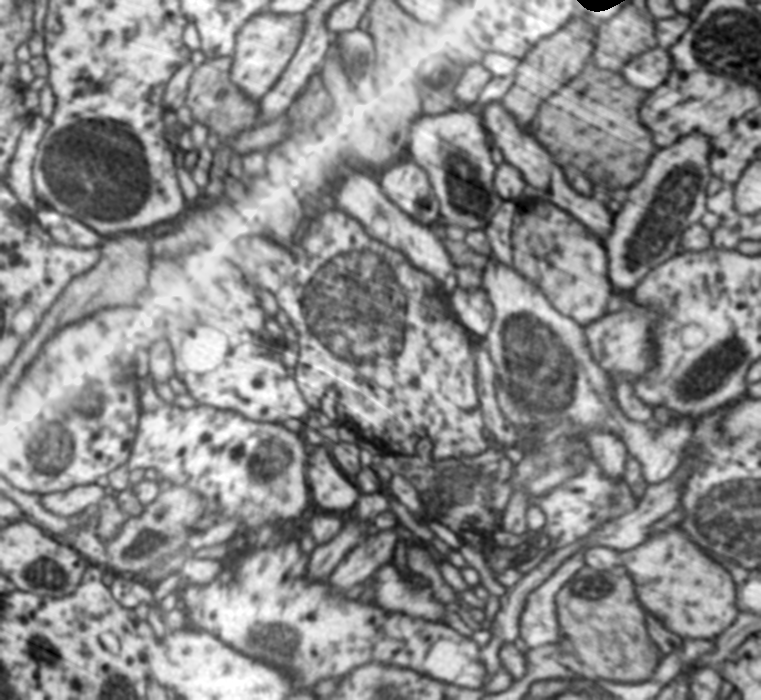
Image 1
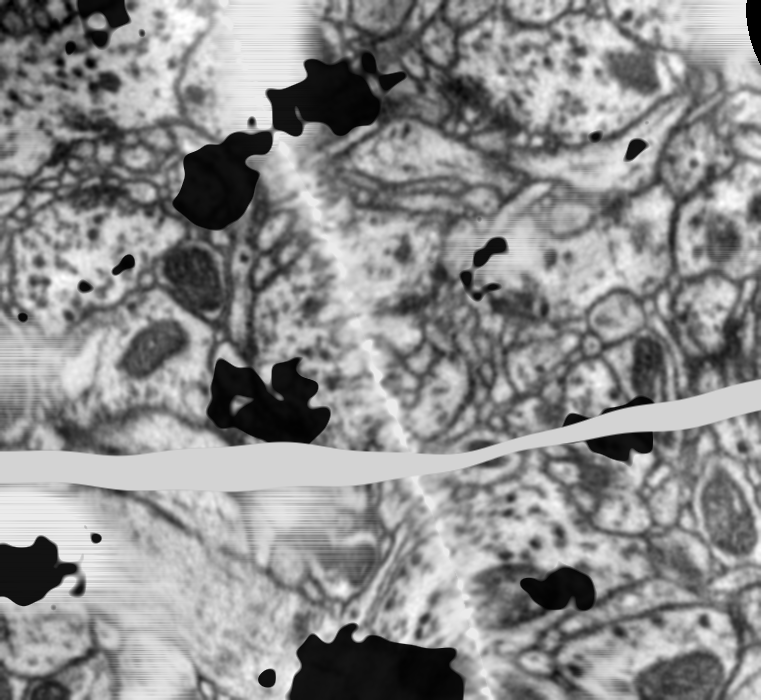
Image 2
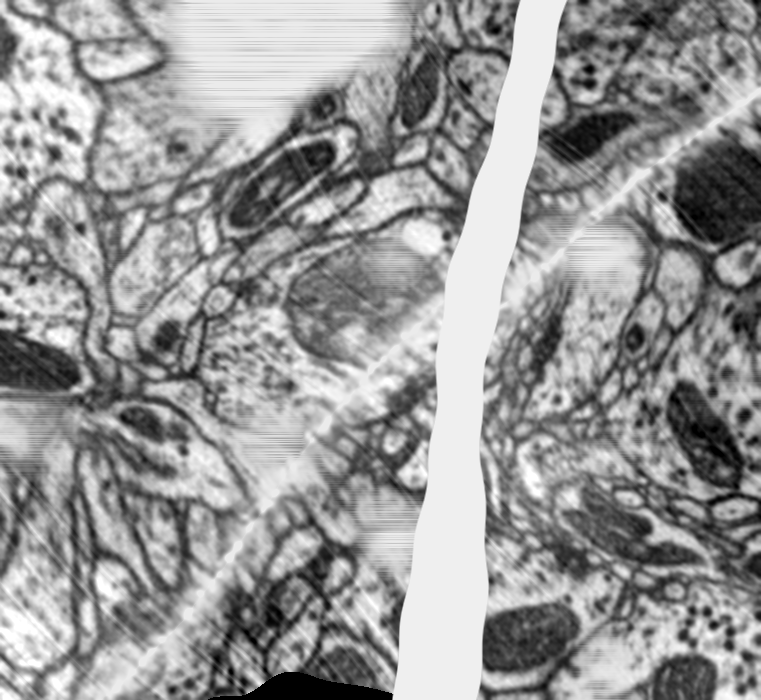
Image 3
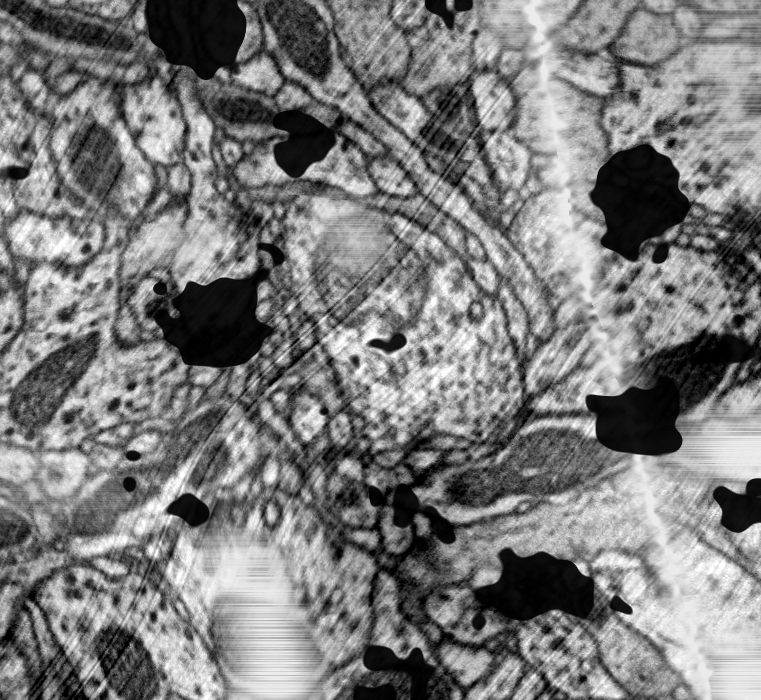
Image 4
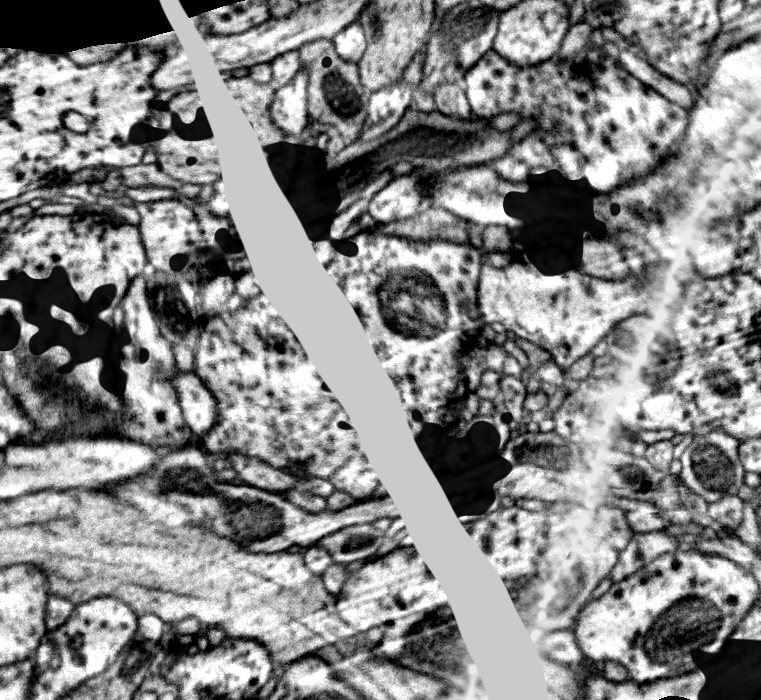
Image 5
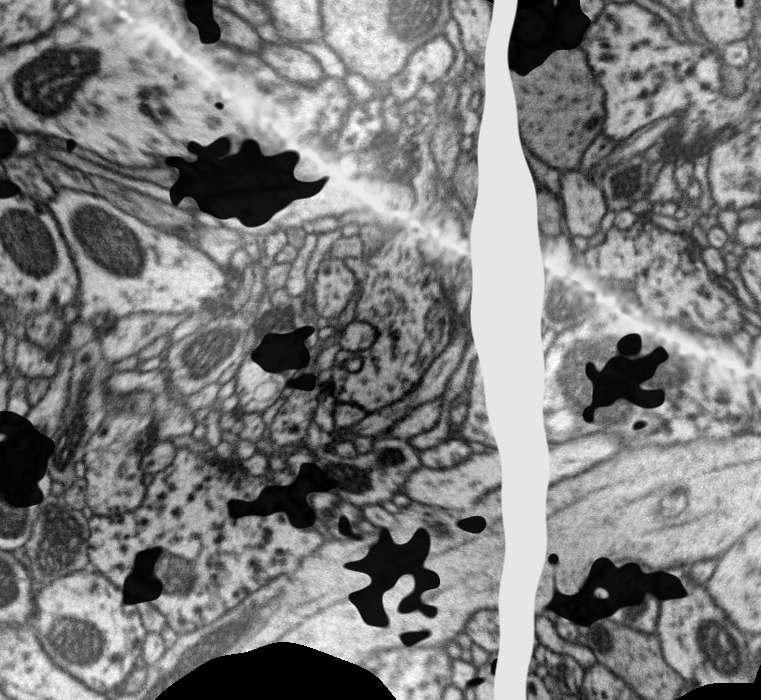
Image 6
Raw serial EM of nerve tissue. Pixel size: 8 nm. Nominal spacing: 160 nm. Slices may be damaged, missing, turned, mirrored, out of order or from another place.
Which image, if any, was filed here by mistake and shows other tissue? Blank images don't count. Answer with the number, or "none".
none

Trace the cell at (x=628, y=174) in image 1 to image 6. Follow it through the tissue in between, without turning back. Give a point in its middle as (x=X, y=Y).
(x=556, y=111)

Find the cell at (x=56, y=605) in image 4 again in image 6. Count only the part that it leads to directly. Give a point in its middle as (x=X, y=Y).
(x=88, y=625)

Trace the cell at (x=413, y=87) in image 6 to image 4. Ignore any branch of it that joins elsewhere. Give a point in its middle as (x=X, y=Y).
(x=407, y=9)

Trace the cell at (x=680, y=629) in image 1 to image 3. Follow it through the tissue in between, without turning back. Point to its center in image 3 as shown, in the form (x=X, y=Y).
(x=36, y=618)

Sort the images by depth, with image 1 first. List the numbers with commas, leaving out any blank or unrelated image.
1, 3, 4, 5, 2, 6

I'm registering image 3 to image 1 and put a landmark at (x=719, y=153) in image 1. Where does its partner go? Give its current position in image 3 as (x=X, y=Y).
(x=8, y=160)

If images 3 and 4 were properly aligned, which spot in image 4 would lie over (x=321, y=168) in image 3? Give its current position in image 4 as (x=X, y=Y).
(x=429, y=148)

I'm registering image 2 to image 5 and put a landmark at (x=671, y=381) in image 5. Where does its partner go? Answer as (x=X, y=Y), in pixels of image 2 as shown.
(x=661, y=388)

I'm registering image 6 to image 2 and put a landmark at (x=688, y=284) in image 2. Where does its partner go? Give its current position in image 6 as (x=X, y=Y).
(x=70, y=293)

